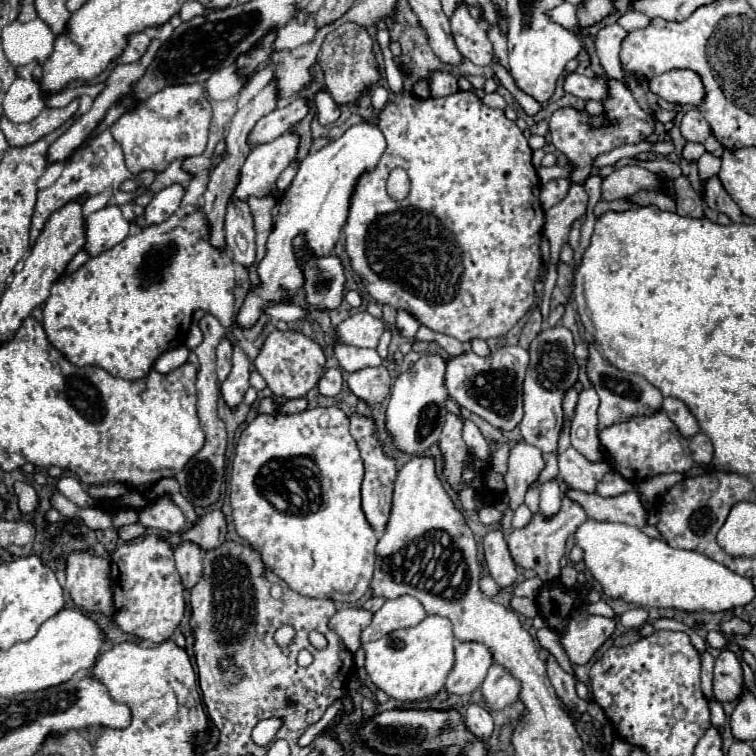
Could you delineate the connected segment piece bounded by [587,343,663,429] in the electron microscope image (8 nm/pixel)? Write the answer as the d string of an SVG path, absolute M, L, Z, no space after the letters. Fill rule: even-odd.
M589 343L589 365L587 365L587 375L601 399L599 405L599 429L605 429L613 423L625 421L633 415L653 415L655 411L661 409L663 403L663 395L657 387L653 387L645 377L641 375L633 375L633 373L625 373L613 365L609 365L601 353L597 351L597 347L593 343Z

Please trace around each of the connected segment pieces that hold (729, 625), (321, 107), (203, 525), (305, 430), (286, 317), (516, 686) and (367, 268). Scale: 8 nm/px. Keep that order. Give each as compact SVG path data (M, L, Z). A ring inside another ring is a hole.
M733 617L731 621L727 621L727 623L723 623L721 625L721 629L723 629L723 633L727 635L727 637L731 637L731 635L749 635L751 633L751 623L747 623L747 621L743 621L741 617Z
M319 93L317 95L317 121L325 127L331 125L333 121L337 121L339 117L339 107L331 101L331 97L327 93Z
M209 511L205 513L187 533L181 535L163 535L171 547L175 547L181 541L193 541L197 543L201 549L215 549L225 541L225 533L227 533L227 523L225 523L225 515L221 511Z
M315 407L315 409L305 409L303 413L297 413L297 415L283 415L283 413L257 415L241 433L241 439L235 449L231 473L233 475L231 475L229 497L231 497L233 524L239 537L243 537L247 544L261 553L261 559L269 571L273 571L293 591L305 597L325 597L325 599L333 599L341 603L355 603L369 591L369 583L373 579L373 569L375 569L377 535L373 527L369 527L369 521L365 519L365 513L361 507L361 479L365 473L363 463L361 463L361 453L357 451L357 443L353 443L353 437L349 435L349 417L339 407Z
M275 303L273 307L265 307L265 313L273 319L281 319L281 321L297 321L305 315L305 311L297 305L283 305L283 303Z
M493 663L481 685L481 691L489 709L505 709L507 705L519 701L521 681L515 679L509 669Z
M457 91L453 95L447 97L427 97L427 99L419 99L411 93L401 93L401 95L393 95L385 109L379 113L377 119L377 127L381 129L381 133L385 135L387 141L387 149L381 155L379 163L375 169L365 171L359 179L357 185L353 189L351 195L351 205L349 205L349 217L345 221L345 251L351 259L351 267L355 273L359 273L359 277L365 283L367 293L379 301L379 303L387 303L393 305L395 309L407 309L409 313L413 313L425 327L455 337L463 343L479 337L479 339L489 339L489 337L501 337L505 335L533 305L535 301L535 279L541 271L541 253L539 253L539 243L541 243L541 231L543 231L543 207L539 203L539 189L541 189L541 181L539 175L531 163L531 147L527 143L527 139L523 137L521 129L515 125L515 121L509 121L501 109L493 109L483 105L483 101L475 95L475 91ZM401 167L409 173L411 179L411 191L403 201L393 201L387 191L385 191L385 181L391 173L391 169Z

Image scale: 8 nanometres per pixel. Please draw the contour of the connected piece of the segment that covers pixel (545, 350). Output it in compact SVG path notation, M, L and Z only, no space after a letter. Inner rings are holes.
M567 327L543 329L529 345L529 367L523 381L523 403L525 415L519 425L525 443L539 447L543 453L557 453L559 431L563 427L563 395L575 385L579 365L573 355L575 341Z

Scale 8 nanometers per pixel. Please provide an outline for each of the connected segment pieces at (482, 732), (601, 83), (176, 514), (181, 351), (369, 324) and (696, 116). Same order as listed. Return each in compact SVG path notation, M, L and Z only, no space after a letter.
M469 703L467 711L465 711L465 723L479 739L489 739L493 733L493 717L491 717L489 709L481 707L477 703Z
M567 73L565 75L565 91L581 97L581 99L595 99L605 101L605 95L609 95L609 79L599 77L585 77L579 73Z
M163 495L163 497L153 499L145 509L141 509L139 523L149 529L177 533L185 527L185 517L181 509L167 495Z
M185 345L181 347L175 347L175 349L169 349L165 351L153 365L153 369L157 369L159 373L169 373L173 369L177 369L179 365L183 365L187 361L187 355L189 355L189 349Z
M367 311L355 313L337 327L339 341L353 347L377 347L383 331L385 331L385 321L369 315Z
M691 109L691 111L687 111L683 115L681 135L685 137L685 141L705 143L705 139L711 135L711 127L709 127L709 123L705 121L705 117L697 109Z

